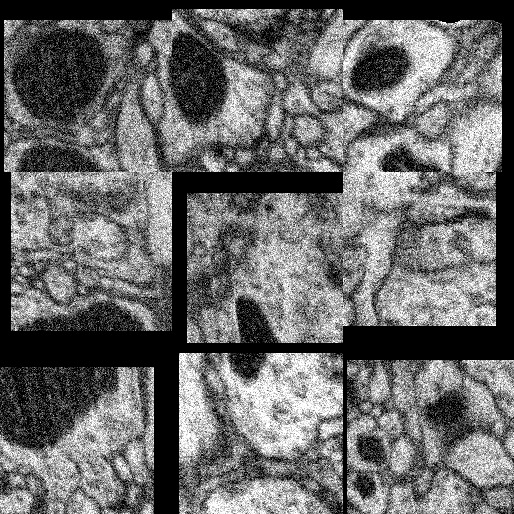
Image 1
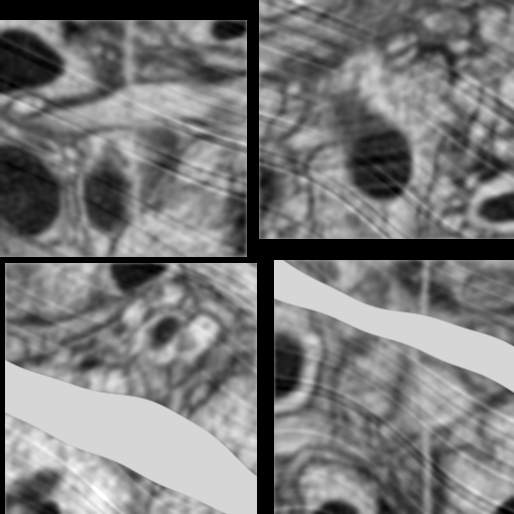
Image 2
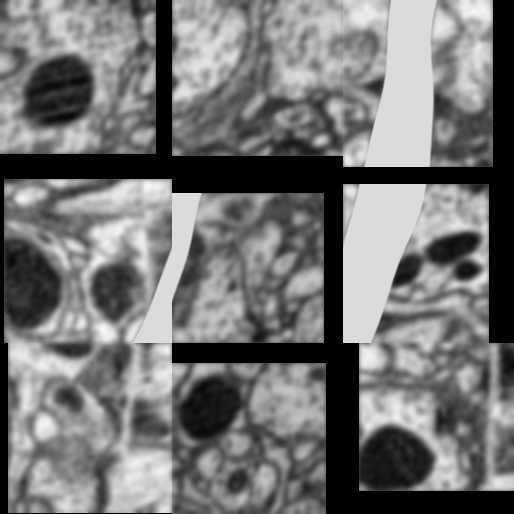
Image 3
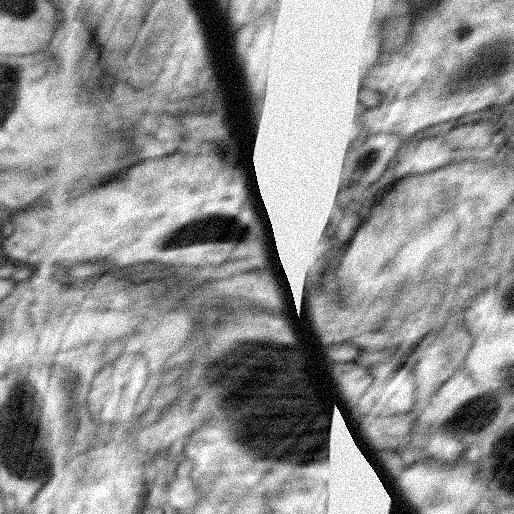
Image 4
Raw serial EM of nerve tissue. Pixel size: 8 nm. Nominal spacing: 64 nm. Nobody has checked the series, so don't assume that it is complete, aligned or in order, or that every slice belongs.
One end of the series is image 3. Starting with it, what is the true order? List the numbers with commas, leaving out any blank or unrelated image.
3, 2, 1, 4

